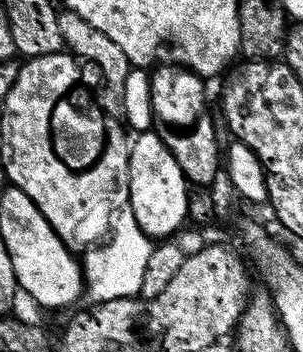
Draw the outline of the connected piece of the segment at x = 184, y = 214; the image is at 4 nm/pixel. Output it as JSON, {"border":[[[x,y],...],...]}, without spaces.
{"border":[[[143,132],[139,138],[130,143],[127,171],[129,172],[129,205],[133,216],[137,216],[137,224],[152,239],[163,240],[178,228],[182,222],[188,221],[187,198],[189,183],[181,172],[173,152],[154,132]]]}

